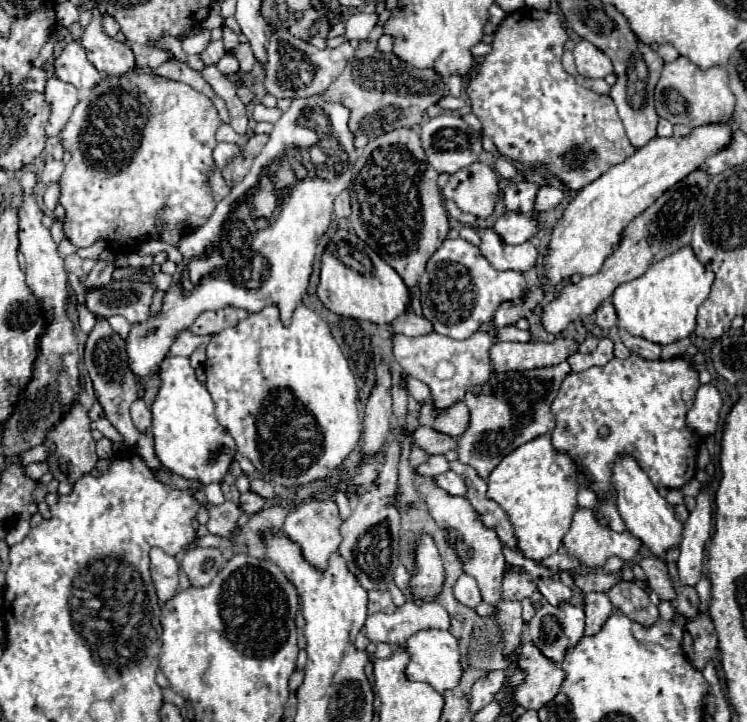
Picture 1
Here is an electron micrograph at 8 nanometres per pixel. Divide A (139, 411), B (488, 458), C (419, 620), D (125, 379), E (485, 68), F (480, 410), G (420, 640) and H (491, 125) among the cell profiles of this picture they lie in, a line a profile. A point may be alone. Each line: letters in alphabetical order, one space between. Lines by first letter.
A
B F
C
D
E H
G

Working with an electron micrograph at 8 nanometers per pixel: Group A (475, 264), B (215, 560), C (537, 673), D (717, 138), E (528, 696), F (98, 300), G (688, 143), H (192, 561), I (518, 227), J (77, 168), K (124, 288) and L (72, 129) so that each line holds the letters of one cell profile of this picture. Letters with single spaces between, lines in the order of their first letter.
A
B H
C E
D G
F K
I
J L

